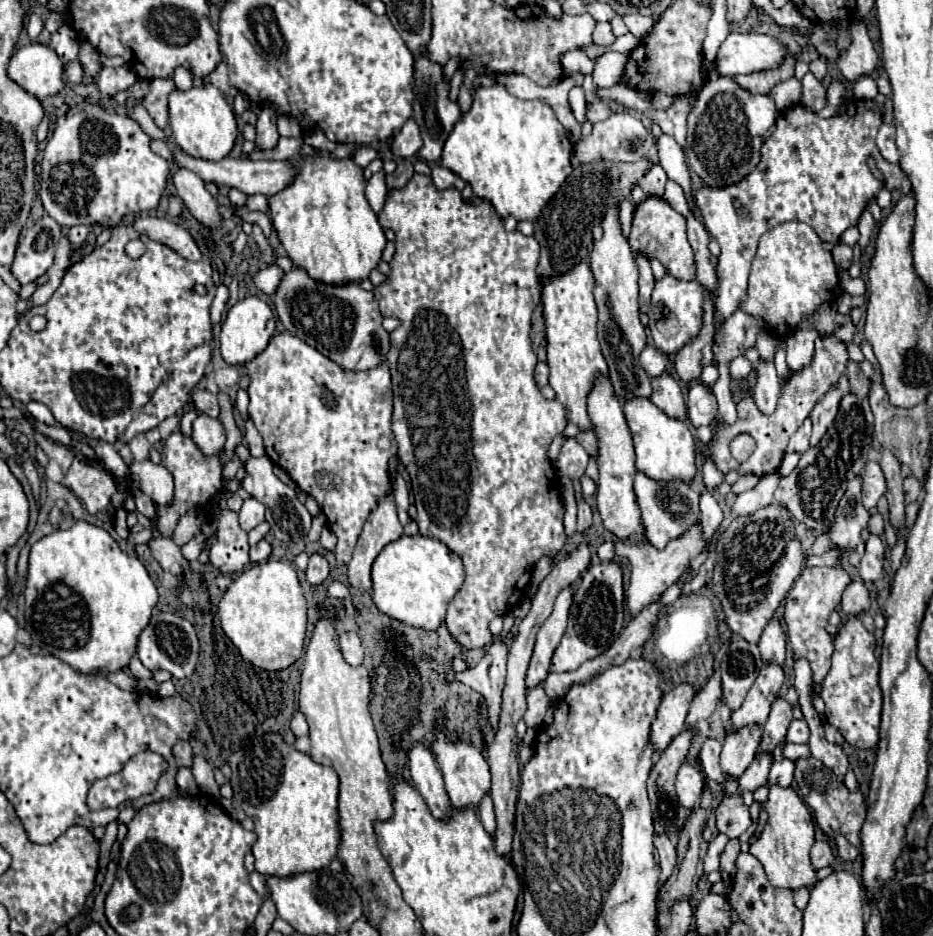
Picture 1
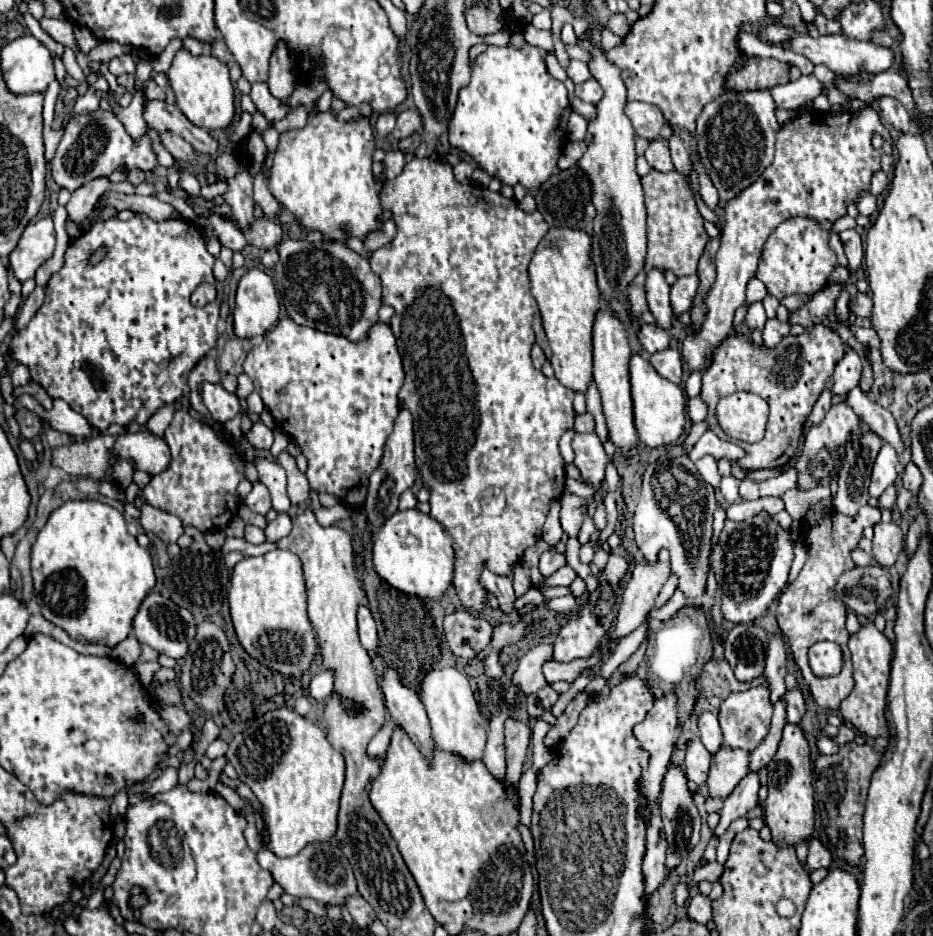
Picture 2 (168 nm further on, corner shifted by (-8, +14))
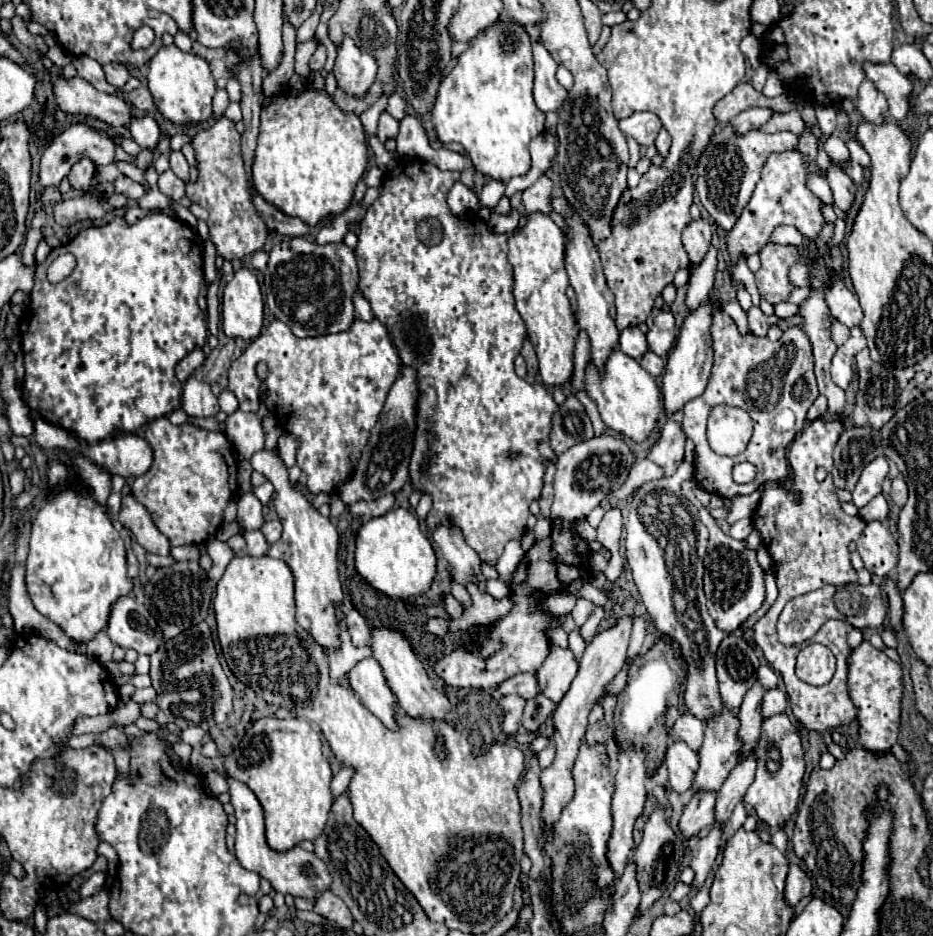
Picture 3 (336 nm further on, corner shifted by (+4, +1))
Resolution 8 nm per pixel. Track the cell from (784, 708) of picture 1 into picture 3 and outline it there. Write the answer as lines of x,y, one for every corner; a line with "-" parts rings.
755,749
737,763
737,767
731,769
729,777
725,779
723,787
719,789
717,805
715,805
715,823
725,825
727,819
731,817
735,805
743,799
747,787
751,785
755,777

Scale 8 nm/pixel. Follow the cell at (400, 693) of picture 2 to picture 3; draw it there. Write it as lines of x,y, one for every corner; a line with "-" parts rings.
367,657
359,661
351,673
349,673
351,689
357,693
357,697
363,701
363,705
383,721
383,725
391,731
399,729
399,721
395,719
397,713
397,701
391,693
391,687
387,685
387,679
383,677
381,665

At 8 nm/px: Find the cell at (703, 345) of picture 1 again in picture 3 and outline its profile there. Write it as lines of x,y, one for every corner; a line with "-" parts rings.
703,219
691,221
685,227
685,231
683,231
683,245
685,245
685,251
687,251
689,261
691,261
689,273
693,273
701,265
709,243
711,243
711,227
709,227
707,221
703,221

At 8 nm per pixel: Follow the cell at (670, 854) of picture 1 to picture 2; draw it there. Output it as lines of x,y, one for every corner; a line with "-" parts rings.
659,816
647,820
645,830
645,856
643,856
643,880
645,880
645,898
649,898
667,878
665,870
665,850
667,842
663,840
663,824

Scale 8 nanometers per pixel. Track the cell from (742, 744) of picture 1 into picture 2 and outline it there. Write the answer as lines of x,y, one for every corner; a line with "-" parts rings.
721,748
711,760
711,772
707,778
709,798
725,800
735,786
747,776
747,756
743,750

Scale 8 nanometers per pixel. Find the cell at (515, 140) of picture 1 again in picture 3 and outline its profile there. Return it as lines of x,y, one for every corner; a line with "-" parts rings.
497,21
485,29
473,45
463,51
453,71
443,79
433,107
433,125
439,141
461,143
469,153
475,171
483,177
507,183
515,175
525,175
531,167
529,143
545,131
545,113
533,101
533,59
531,39
517,21

